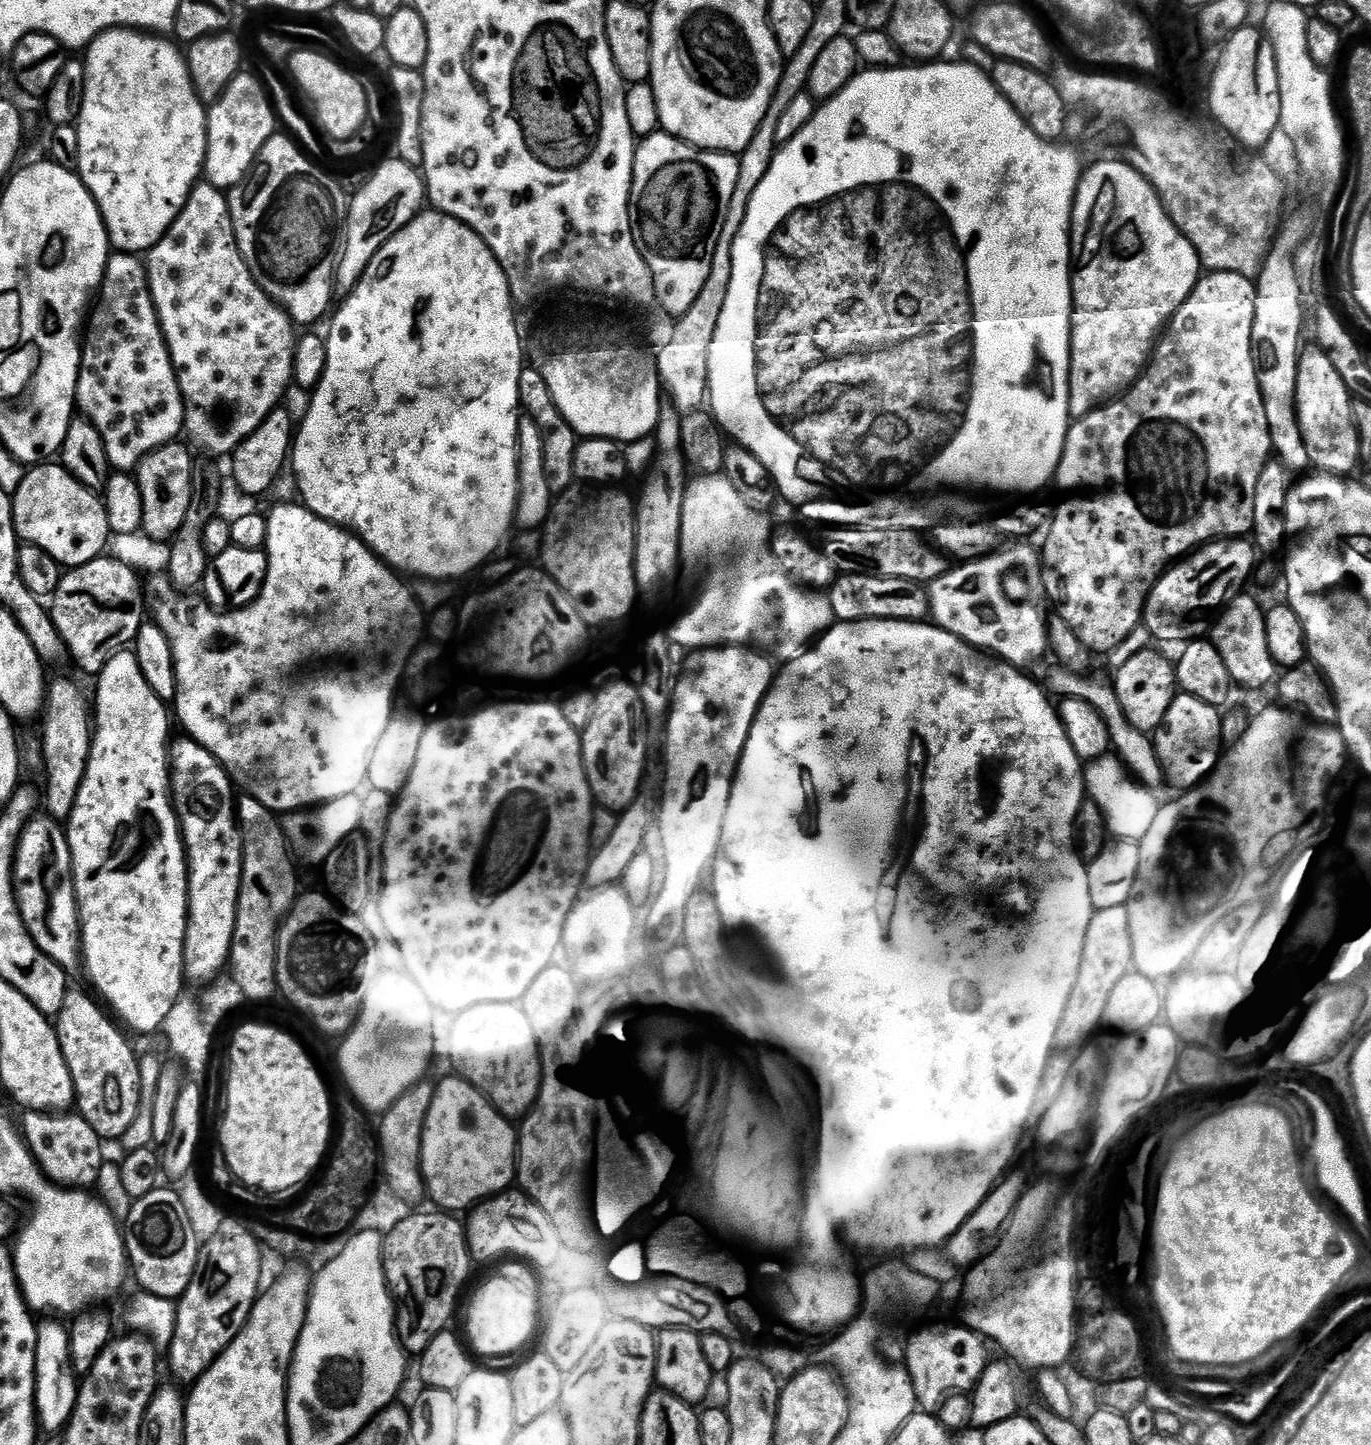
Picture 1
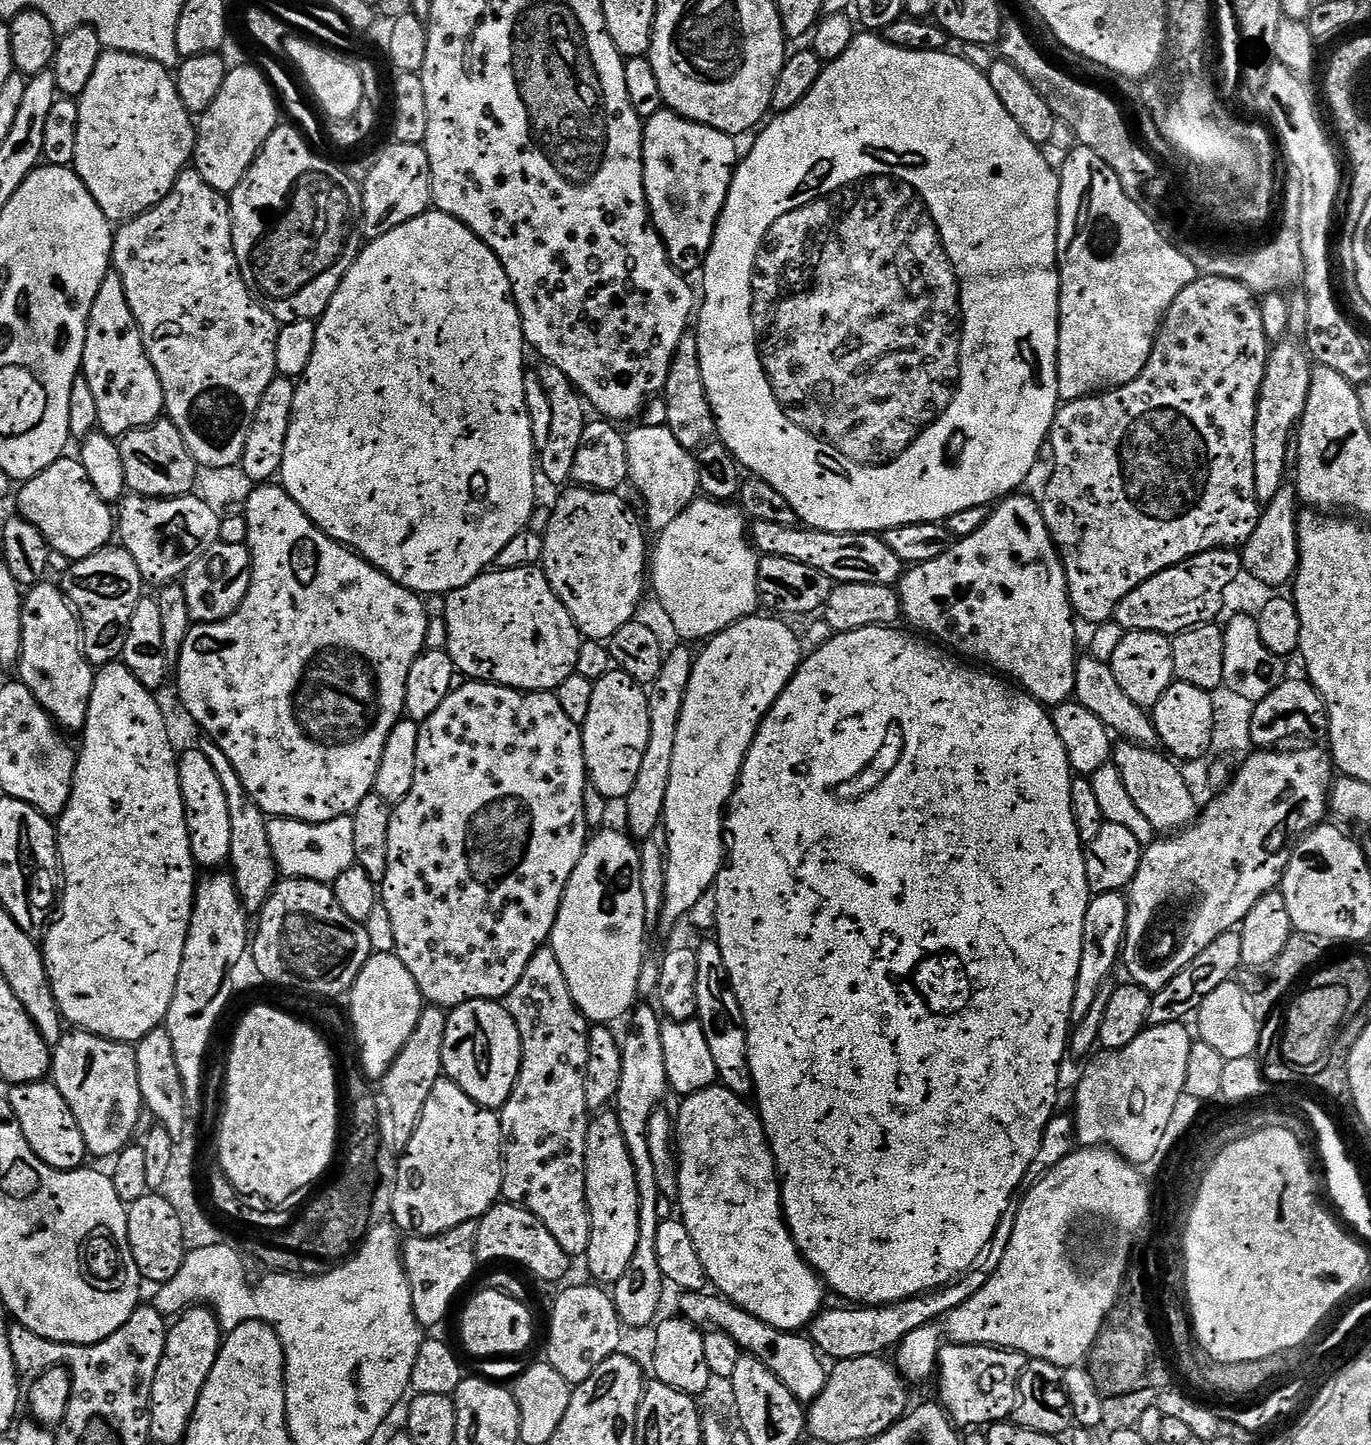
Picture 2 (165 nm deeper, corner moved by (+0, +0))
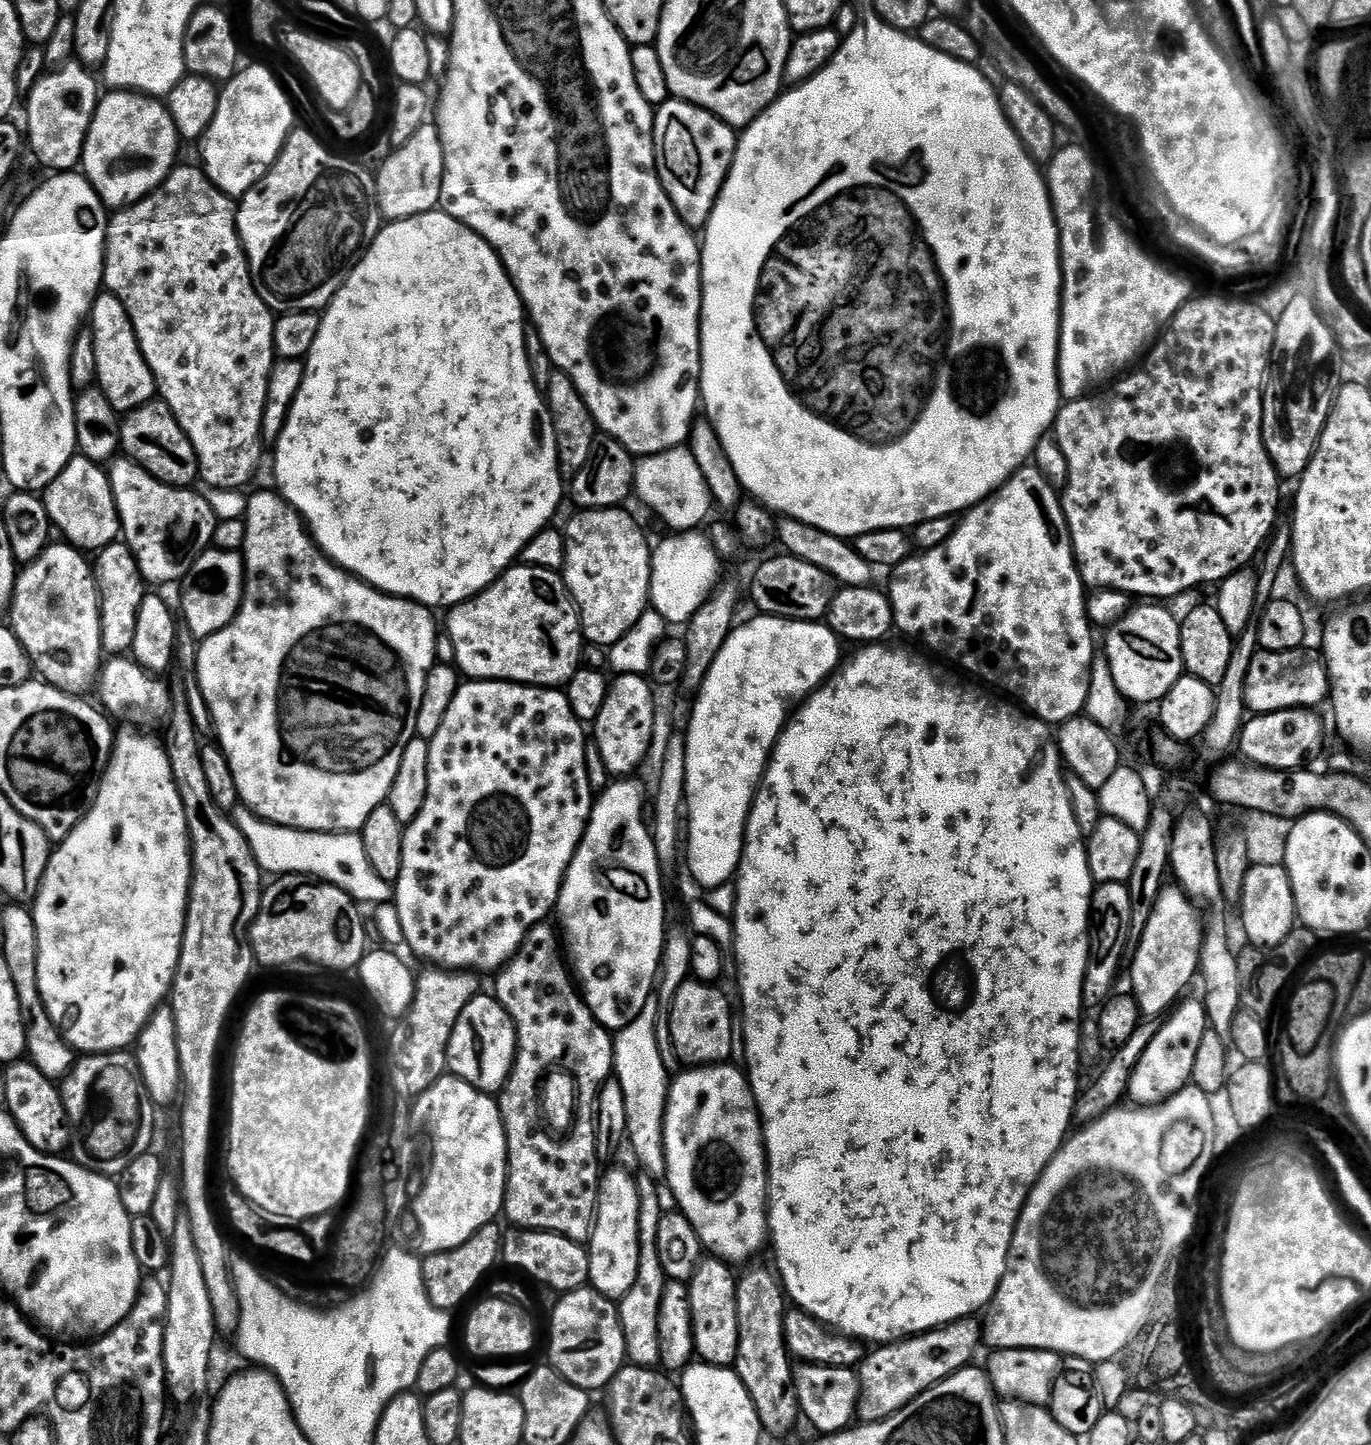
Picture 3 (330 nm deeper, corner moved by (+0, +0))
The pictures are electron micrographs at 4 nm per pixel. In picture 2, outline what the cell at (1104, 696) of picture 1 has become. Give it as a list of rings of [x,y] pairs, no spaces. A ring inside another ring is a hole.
[[[1120,742],[1112,749],[1111,763],[1115,764],[1132,801],[1157,833],[1176,834],[1187,829],[1196,820],[1196,796],[1192,793],[1187,778],[1176,769],[1178,764],[1175,759],[1156,748]]]

